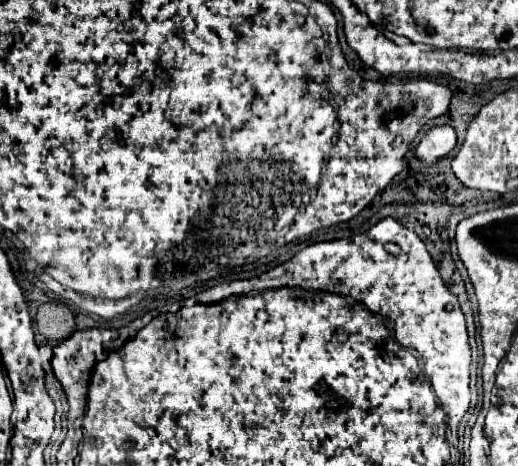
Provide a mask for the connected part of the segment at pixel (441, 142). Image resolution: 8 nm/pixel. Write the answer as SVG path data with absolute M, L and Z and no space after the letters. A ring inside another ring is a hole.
M450 125L434 127L418 143L416 155L420 161L432 165L438 159L442 159L444 155L448 155L454 149L454 145L456 145L456 131Z

